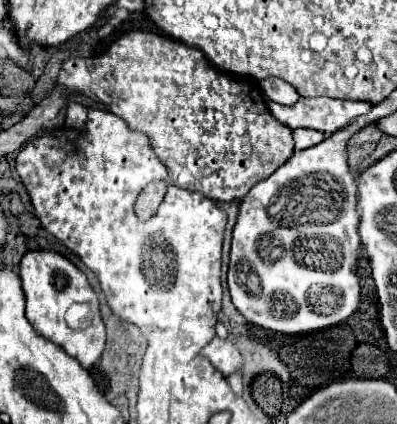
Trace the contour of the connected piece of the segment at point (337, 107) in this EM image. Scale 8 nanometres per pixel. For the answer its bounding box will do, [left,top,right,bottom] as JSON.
[266,97,372,135]

